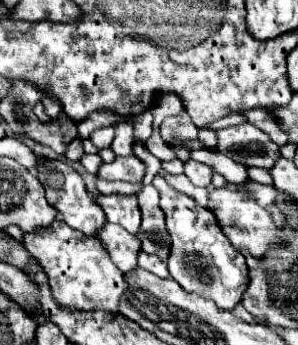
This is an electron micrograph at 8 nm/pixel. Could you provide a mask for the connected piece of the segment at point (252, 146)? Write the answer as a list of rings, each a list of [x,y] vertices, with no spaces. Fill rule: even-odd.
[[[234,125],[220,129],[218,151],[230,155],[236,163],[244,167],[264,167],[270,169],[280,157],[280,147],[254,125]]]

